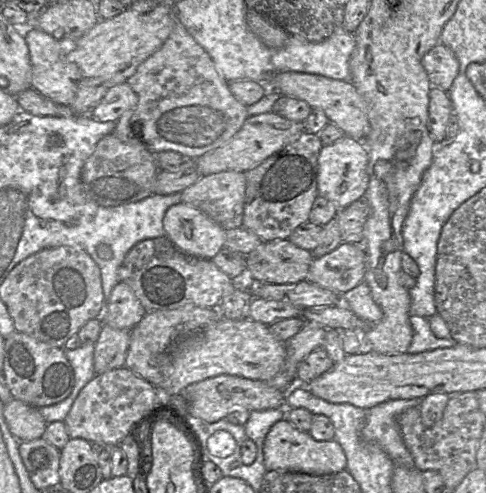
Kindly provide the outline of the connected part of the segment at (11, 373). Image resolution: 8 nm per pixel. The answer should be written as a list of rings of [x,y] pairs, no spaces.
[[[14,331],[4,341],[1,370],[13,399],[41,408],[66,399],[74,386],[74,371],[63,348],[53,347],[25,333]]]

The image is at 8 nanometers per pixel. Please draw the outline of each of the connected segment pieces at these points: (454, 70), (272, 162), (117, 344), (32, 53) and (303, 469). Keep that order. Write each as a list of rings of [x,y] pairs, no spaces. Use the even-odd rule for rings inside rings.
[[[438,42],[421,59],[432,86],[448,92],[459,72],[459,62],[453,51]]]
[[[302,132],[282,150],[245,172],[246,192],[242,226],[262,241],[287,239],[292,231],[309,217],[318,195],[318,156],[322,143],[316,134]]]
[[[102,324],[94,349],[95,374],[125,366],[131,330],[120,330]]]
[[[30,23],[24,26],[26,28],[24,39],[29,49],[31,88],[57,104],[71,106],[75,99],[78,84],[83,79],[77,64],[67,60],[67,56],[76,48],[76,40],[56,39],[46,32],[30,26]]]
[[[286,418],[277,421],[267,433],[264,444],[264,465],[267,471],[292,471],[309,475],[325,475],[346,469],[346,456],[334,439],[316,441],[309,432],[298,430]]]

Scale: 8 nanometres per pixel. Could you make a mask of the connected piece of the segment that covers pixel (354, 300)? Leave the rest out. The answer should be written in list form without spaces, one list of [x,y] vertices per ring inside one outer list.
[[[364,280],[341,295],[341,304],[346,305],[357,317],[370,324],[382,318],[382,310],[372,298],[369,286]]]

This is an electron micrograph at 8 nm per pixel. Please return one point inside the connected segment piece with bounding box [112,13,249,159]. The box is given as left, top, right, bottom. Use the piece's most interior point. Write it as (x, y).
(184, 105)

